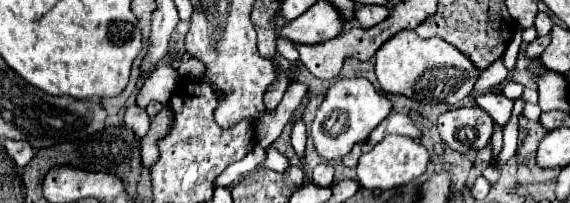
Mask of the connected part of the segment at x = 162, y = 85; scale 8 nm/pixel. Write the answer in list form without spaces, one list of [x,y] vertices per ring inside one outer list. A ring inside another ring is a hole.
[[[160,64],[158,68],[152,70],[152,76],[142,84],[138,96],[136,96],[136,104],[140,108],[146,108],[152,100],[158,102],[168,102],[170,96],[176,92],[180,84],[180,74],[176,68]]]

